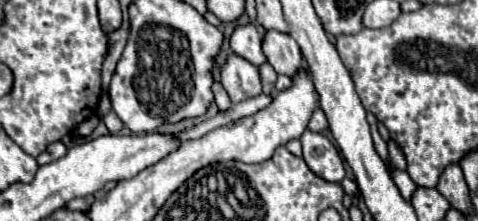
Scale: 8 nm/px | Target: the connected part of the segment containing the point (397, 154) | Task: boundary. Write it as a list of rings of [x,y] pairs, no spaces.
[[[390,141],[390,143],[388,143],[388,151],[390,151],[390,159],[392,159],[394,167],[398,167],[400,171],[404,171],[404,169],[406,169],[406,159],[404,159],[400,147],[398,147],[394,141]]]

